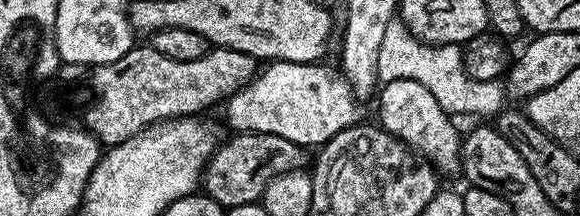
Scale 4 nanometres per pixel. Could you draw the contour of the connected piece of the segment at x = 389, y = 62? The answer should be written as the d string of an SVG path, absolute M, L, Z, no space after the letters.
M400 18L390 21L387 31L384 32L377 60L377 74L379 81L384 84L392 80L410 79L424 85L436 102L451 116L476 114L493 117L506 104L501 97L503 91L499 85L476 82L467 76L463 66L462 48L459 45L432 46L422 43L410 33Z

